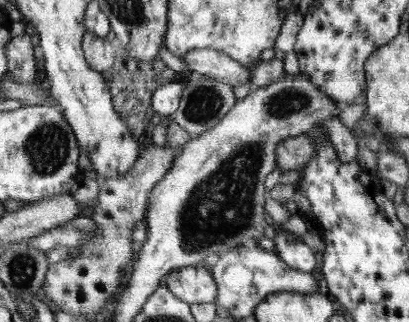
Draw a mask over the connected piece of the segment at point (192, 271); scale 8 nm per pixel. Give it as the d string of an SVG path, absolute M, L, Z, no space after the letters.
M208 265L174 271L166 279L165 286L189 304L215 303L219 298L219 286Z

